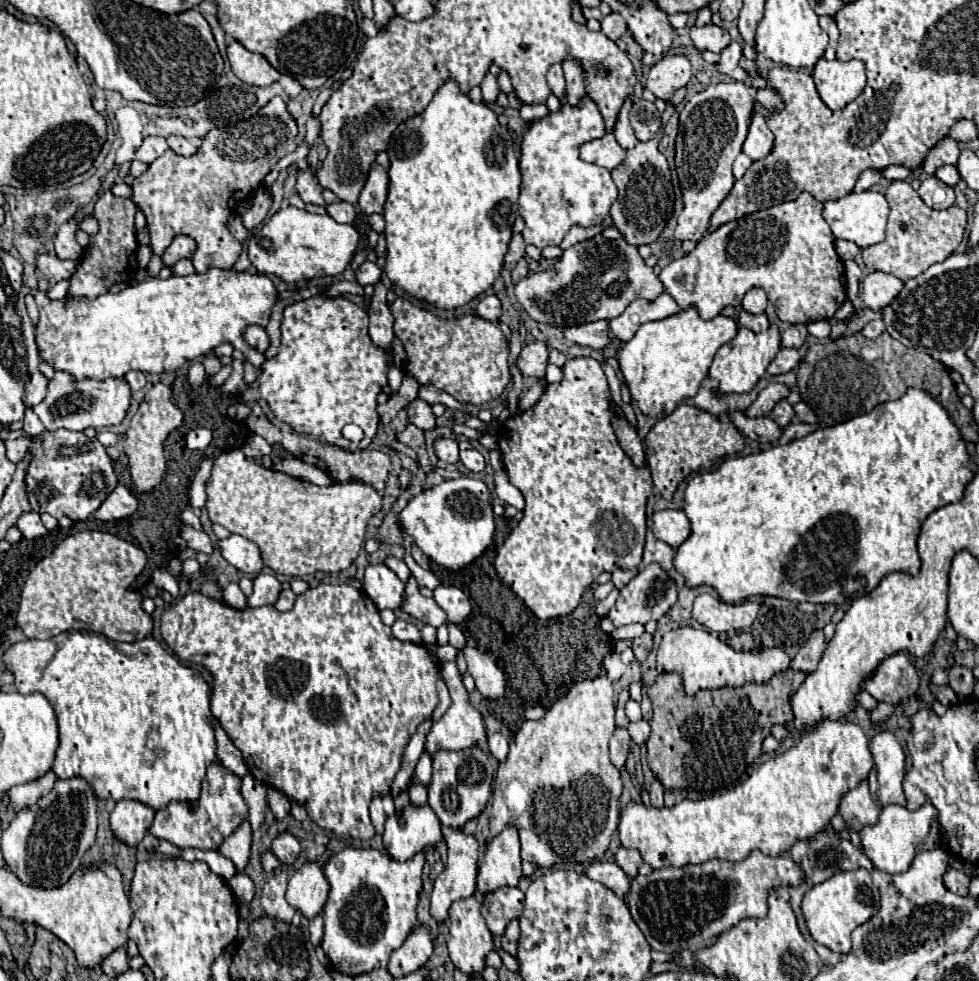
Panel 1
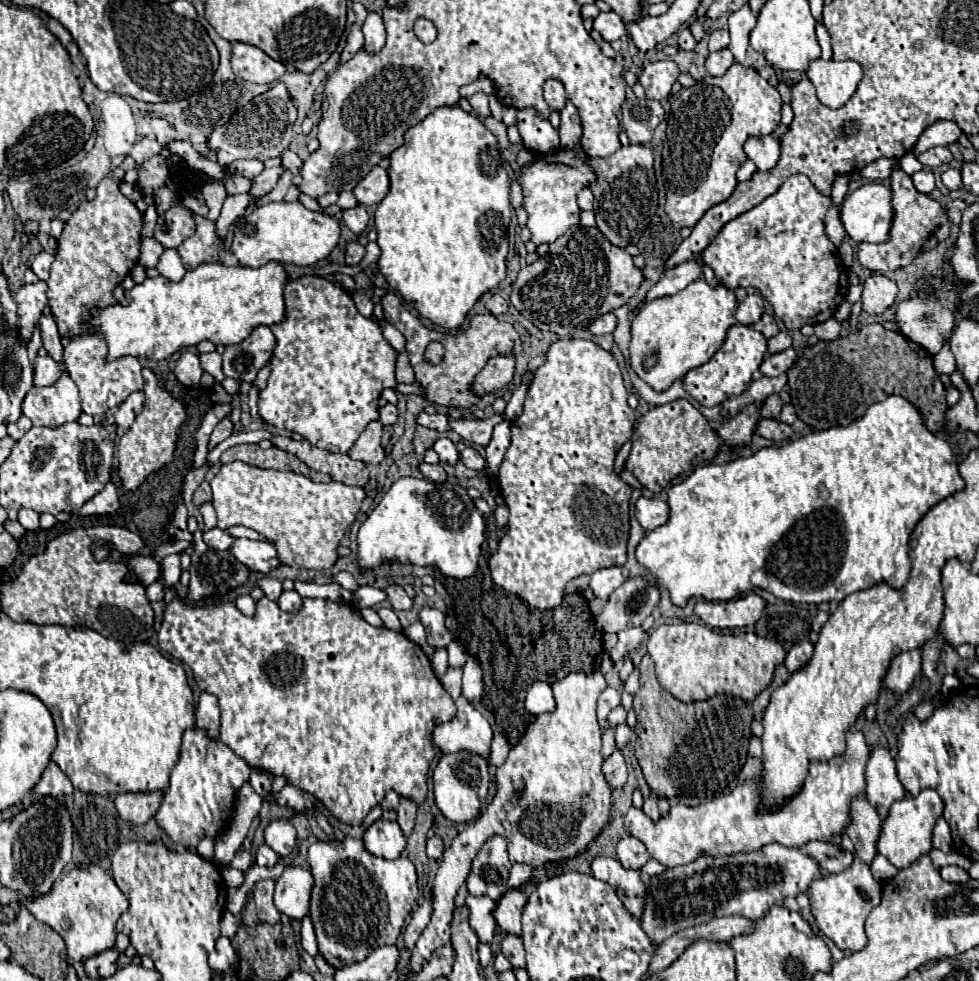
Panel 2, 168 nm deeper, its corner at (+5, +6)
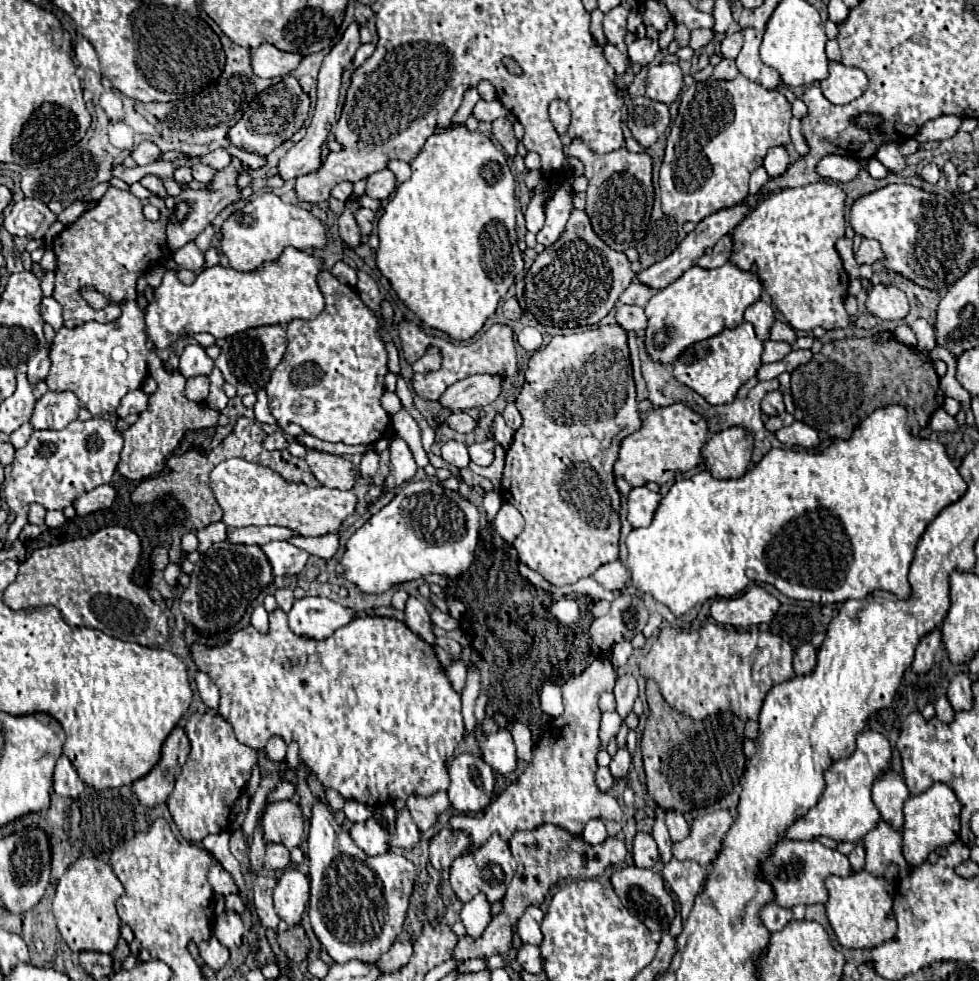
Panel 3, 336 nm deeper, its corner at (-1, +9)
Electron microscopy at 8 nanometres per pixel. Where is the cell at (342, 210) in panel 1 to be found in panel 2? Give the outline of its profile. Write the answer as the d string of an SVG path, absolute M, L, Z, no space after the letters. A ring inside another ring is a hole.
M358 204L356 208L350 210L342 210L342 222L354 232L354 234L362 234L368 226L368 214L364 210L362 204Z

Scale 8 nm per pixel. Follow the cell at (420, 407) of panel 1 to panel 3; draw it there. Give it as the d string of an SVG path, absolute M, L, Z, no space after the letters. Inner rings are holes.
M454 411L448 421L446 421L454 431L458 433L472 433L476 427L478 427L478 421L474 417L470 417L468 413L464 411Z

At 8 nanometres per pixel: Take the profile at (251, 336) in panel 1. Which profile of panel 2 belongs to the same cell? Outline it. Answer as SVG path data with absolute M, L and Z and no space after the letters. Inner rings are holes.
M256 326L250 336L234 346L226 346L224 358L224 376L234 380L252 382L258 370L272 358L276 338L268 326Z

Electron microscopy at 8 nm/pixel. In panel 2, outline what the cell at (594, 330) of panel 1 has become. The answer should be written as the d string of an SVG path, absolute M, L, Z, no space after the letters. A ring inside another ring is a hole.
M610 312L610 314L604 314L604 316L600 316L598 320L594 320L588 330L590 330L594 336L602 336L602 334L614 332L614 328L616 328L616 316Z

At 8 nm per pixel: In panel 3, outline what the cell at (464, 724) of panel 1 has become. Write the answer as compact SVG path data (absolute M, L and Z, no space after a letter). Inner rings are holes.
M508 729L496 731L490 735L482 733L482 743L480 743L482 759L494 769L500 771L502 775L508 775L516 771L518 767L518 757L516 757L516 745L512 741L512 735Z

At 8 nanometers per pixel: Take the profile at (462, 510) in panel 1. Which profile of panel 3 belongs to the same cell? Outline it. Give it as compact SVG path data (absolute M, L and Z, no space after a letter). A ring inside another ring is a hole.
M426 479L426 481L408 481L396 497L382 507L378 513L374 513L360 529L356 529L350 539L346 541L344 555L340 559L340 565L344 567L344 577L356 585L362 593L384 593L390 587L406 581L414 581L420 577L426 577L430 573L446 575L450 579L458 577L460 573L468 571L468 567L474 563L474 551L478 547L478 521L480 513L478 509L466 501L460 493L444 489L438 481Z

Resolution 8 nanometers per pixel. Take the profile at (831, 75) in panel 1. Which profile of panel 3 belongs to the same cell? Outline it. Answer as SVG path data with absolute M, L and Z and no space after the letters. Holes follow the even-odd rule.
M830 63L830 77L820 83L824 97L834 105L846 105L866 91L866 75L860 69Z

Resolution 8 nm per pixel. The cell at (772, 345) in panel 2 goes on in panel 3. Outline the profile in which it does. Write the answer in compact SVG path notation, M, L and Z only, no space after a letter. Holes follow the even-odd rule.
M764 341L764 353L762 353L762 363L774 363L780 361L790 353L790 345L782 341Z

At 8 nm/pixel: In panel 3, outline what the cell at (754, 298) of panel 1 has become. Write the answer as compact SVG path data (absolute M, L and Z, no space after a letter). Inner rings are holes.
M756 301L754 305L750 305L744 313L744 319L748 323L754 325L754 331L756 331L756 337L760 341L766 341L770 337L770 327L774 323L774 309L764 303L764 301Z

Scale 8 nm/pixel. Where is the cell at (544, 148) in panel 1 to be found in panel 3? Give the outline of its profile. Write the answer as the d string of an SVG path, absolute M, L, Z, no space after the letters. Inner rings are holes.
M562 181L558 189L554 189L554 197L550 199L550 205L546 205L546 223L542 231L536 235L536 241L542 243L544 247L550 247L562 235L564 225L570 217L570 209L574 209L572 195L568 191L570 191L568 183Z

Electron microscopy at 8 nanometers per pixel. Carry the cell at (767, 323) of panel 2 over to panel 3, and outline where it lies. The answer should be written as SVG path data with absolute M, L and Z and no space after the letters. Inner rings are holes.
M776 321L772 331L770 331L770 339L772 341L786 341L786 343L794 343L796 341L796 333L794 329L788 325L788 323L782 323L782 321Z

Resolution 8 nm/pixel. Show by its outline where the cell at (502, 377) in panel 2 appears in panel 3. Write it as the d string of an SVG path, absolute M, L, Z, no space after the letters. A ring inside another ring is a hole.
M470 375L462 381L456 381L450 385L438 403L444 409L458 411L458 409L470 409L470 407L484 407L492 403L502 387L502 377L486 377L486 375Z

